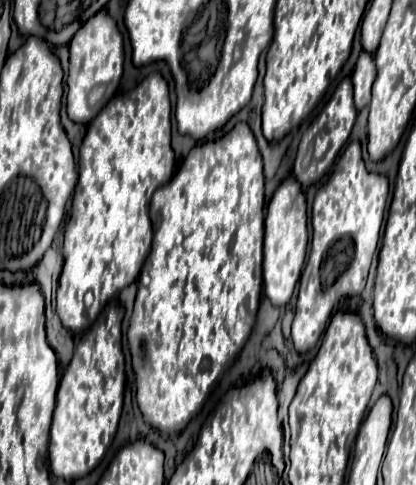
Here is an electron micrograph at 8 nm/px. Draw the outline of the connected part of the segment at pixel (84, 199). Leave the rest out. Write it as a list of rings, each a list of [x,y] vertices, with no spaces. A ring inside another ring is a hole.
[[[151,73],[135,89],[109,99],[109,103],[89,123],[83,143],[79,147],[79,179],[73,193],[71,215],[63,235],[65,263],[57,287],[57,315],[69,331],[83,333],[95,321],[101,307],[117,291],[121,291],[137,279],[153,237],[149,201],[153,191],[173,177],[173,171],[175,155],[171,149],[169,87],[159,73]],[[85,291],[93,291],[95,297],[95,303],[89,309],[83,305]]]

